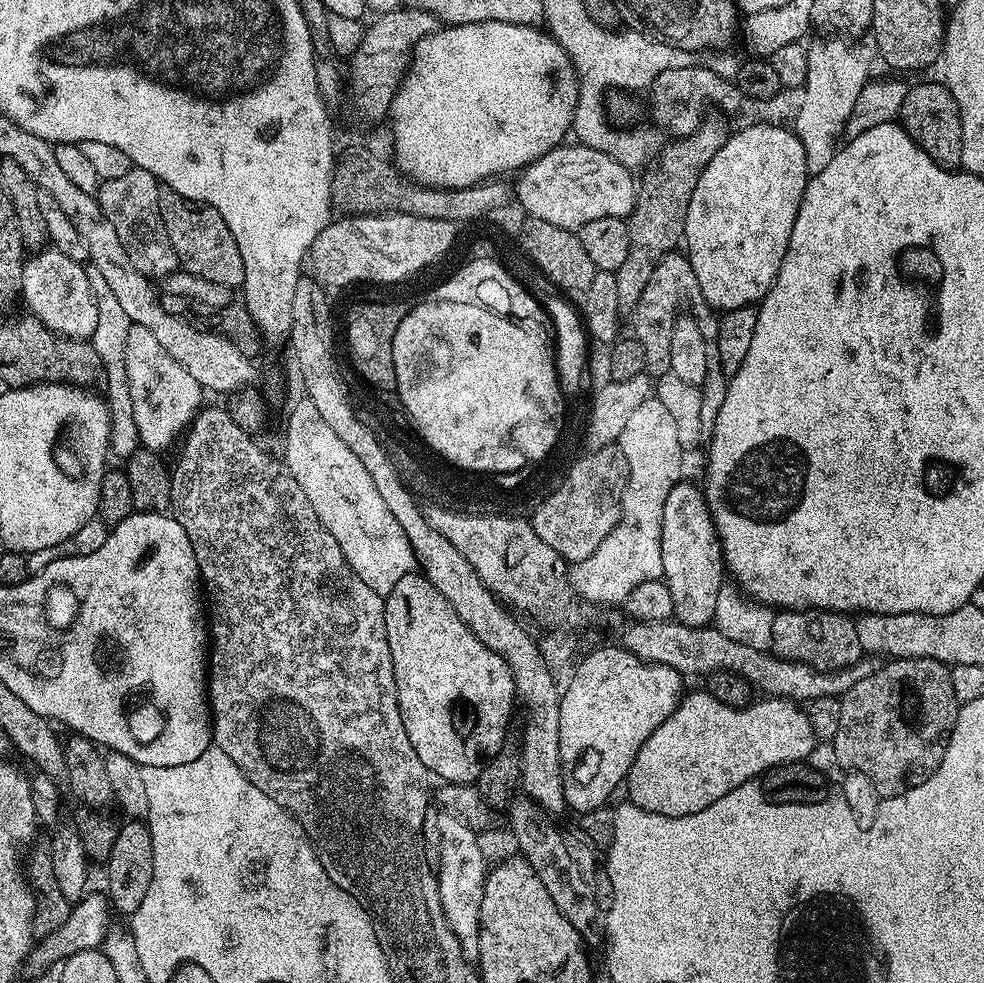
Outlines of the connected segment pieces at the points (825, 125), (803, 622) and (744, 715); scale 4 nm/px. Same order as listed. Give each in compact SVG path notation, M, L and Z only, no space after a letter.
M820 38L808 52L808 73L804 76L804 101L794 131L806 150L809 173L815 174L830 166L830 158L845 135L848 119L870 79L868 56L860 48L848 52L849 41L844 38Z
M817 608L780 610L774 618L771 651L787 660L797 660L814 666L820 672L833 668L848 668L865 655L862 642L858 642L856 621L843 612L823 612Z
M707 690L690 692L681 699L674 714L670 714L670 718L666 718L666 722L662 722L650 738L646 738L642 750L638 750L638 758L634 758L628 771L627 799L642 810L663 816L698 814L698 810L706 810L706 806L718 802L718 798L726 798L726 794L747 780L763 777L774 766L807 761L808 755L818 747L808 713L795 700L760 698L745 708L731 708L718 702L718 698L711 696Z

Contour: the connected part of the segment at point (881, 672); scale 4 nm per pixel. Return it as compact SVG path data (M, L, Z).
M911 656L905 660L889 659L881 663L870 678L854 682L848 693L839 697L842 718L838 718L838 734L830 742L830 748L836 751L837 762L844 770L866 774L884 798L897 796L926 782L942 762L960 712L961 703L954 698L954 686L950 683L951 673L949 665L934 658Z

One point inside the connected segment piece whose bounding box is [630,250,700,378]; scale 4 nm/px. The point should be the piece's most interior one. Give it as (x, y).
(653, 318)

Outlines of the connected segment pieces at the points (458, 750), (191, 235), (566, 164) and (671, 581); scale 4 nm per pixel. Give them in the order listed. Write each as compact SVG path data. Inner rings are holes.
M409 574L398 578L394 590L390 590L390 594L386 597L384 613L386 614L386 634L390 642L390 654L394 662L394 682L398 690L398 706L402 710L402 722L406 726L406 734L410 734L410 742L418 758L422 758L422 766L426 766L433 777L441 776L439 778L441 781L450 784L473 783L482 774L488 759L491 756L497 756L506 743L504 735L508 732L508 719L512 716L512 704L514 708L517 703L516 687L514 678L510 674L510 666L506 666L506 662L498 654L494 654L494 650L482 646L482 642L470 630L470 626L466 626L466 622L458 618L454 606L450 606L450 602L442 598L438 590L434 590L432 583L423 574Z
M161 187L158 206L162 210L162 222L166 226L168 237L174 246L174 254L180 259L180 268L183 271L194 274L198 278L206 278L206 282L218 282L218 286L226 286L233 290L239 289L243 285L242 254L238 254L238 242L234 238L234 234L230 234L230 226L226 226L222 214L218 214L218 210L214 210L208 204L194 202L190 198L182 198L182 194L166 187Z
M579 142L552 148L519 173L514 196L533 220L579 230L594 218L627 218L632 215L638 191L637 177L614 158Z
M681 478L679 482L670 490L670 495L666 498L666 506L662 506L662 570L664 575L662 577L664 584L672 591L672 616L677 621L691 628L702 628L712 624L712 619L716 611L714 606L718 603L718 590L722 590L722 586L726 582L726 565L724 563L724 552L720 548L720 539L716 533L714 526L714 518L708 509L708 503L704 497L703 487L699 483L691 484L688 478Z

